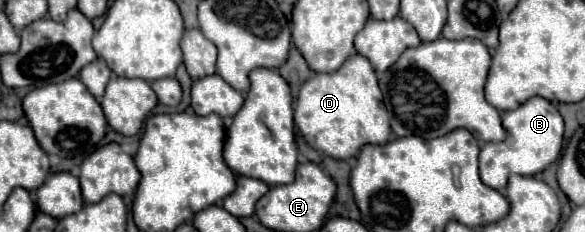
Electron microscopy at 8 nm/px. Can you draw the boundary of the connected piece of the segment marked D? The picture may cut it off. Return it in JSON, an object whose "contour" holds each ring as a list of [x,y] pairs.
{"contour":[[[352,55],[338,71],[312,75],[300,87],[294,123],[312,149],[334,159],[356,157],[364,143],[386,143],[390,139],[388,111],[384,111],[378,79],[368,59]]]}

